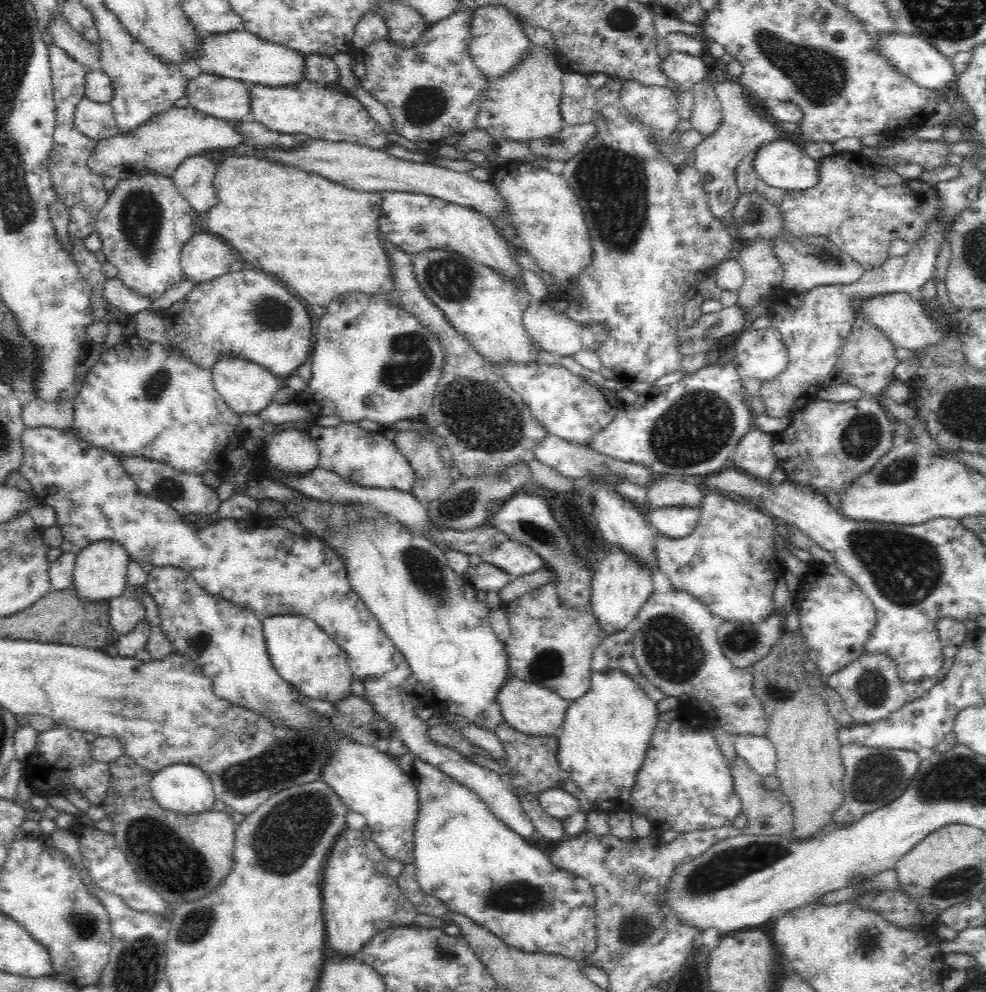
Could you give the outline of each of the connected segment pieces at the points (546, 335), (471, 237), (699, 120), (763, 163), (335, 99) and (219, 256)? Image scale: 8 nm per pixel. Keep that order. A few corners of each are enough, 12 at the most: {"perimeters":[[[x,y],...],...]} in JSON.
{"perimeters":[[[542,301],[522,314],[537,350],[573,356],[606,338],[600,325],[586,327]],[[382,193],[378,226],[410,255],[446,249],[526,291],[493,221],[424,194]],[[714,79],[693,86],[695,103],[689,121],[702,138],[721,125],[721,102]],[[787,139],[755,153],[771,188],[802,191],[818,182],[818,161]],[[304,79],[250,86],[250,118],[310,141],[387,152],[354,97]],[[210,232],[183,246],[186,279],[205,283],[230,271],[233,250]]]}

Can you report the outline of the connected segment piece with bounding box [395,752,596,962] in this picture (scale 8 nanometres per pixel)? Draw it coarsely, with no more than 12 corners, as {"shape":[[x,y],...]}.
{"shape":[[410,752],[419,888],[514,949],[596,949],[584,878]]}

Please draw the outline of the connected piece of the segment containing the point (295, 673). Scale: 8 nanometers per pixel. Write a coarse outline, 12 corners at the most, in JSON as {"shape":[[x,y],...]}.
{"shape":[[262,620],[274,669],[312,700],[336,704],[355,679],[313,620]]}

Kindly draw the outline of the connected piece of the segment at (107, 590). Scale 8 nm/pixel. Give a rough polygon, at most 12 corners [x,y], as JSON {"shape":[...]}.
{"shape":[[118,543],[78,553],[72,589],[82,603],[124,591],[131,556]]}

